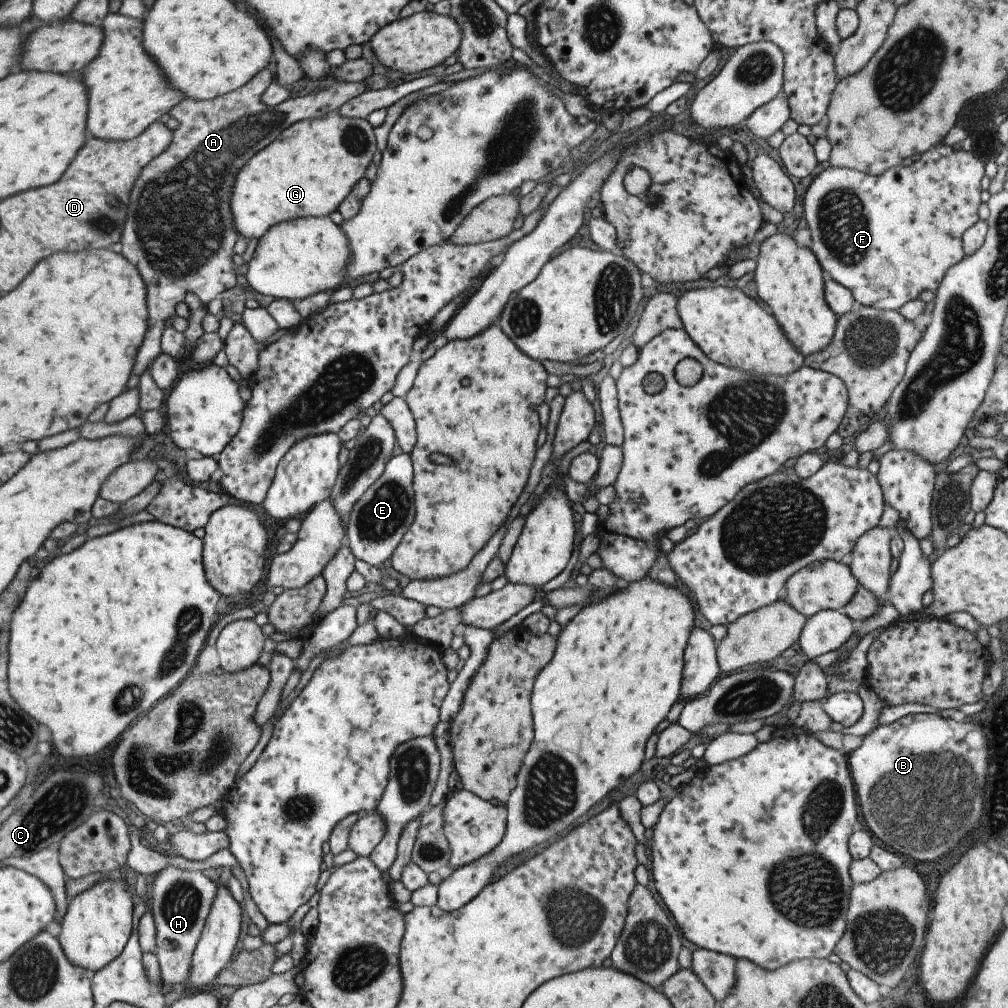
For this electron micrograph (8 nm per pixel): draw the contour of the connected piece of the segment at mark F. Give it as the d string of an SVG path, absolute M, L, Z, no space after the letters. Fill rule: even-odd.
M943 142L934 147L929 147L921 153L919 160L911 162L909 166L897 165L888 168L877 176L859 172L855 169L829 166L812 179L805 194L803 194L803 218L811 236L810 250L818 260L823 272L827 272L832 281L838 282L841 286L847 288L859 304L877 310L898 310L906 302L917 299L921 292L925 292L925 290L934 292L947 268L957 264L959 260L965 257L961 248L961 235L979 220L977 207L980 203L979 180L984 175L983 166L984 164L975 158L971 151L963 151L961 148L960 150L954 150Z

